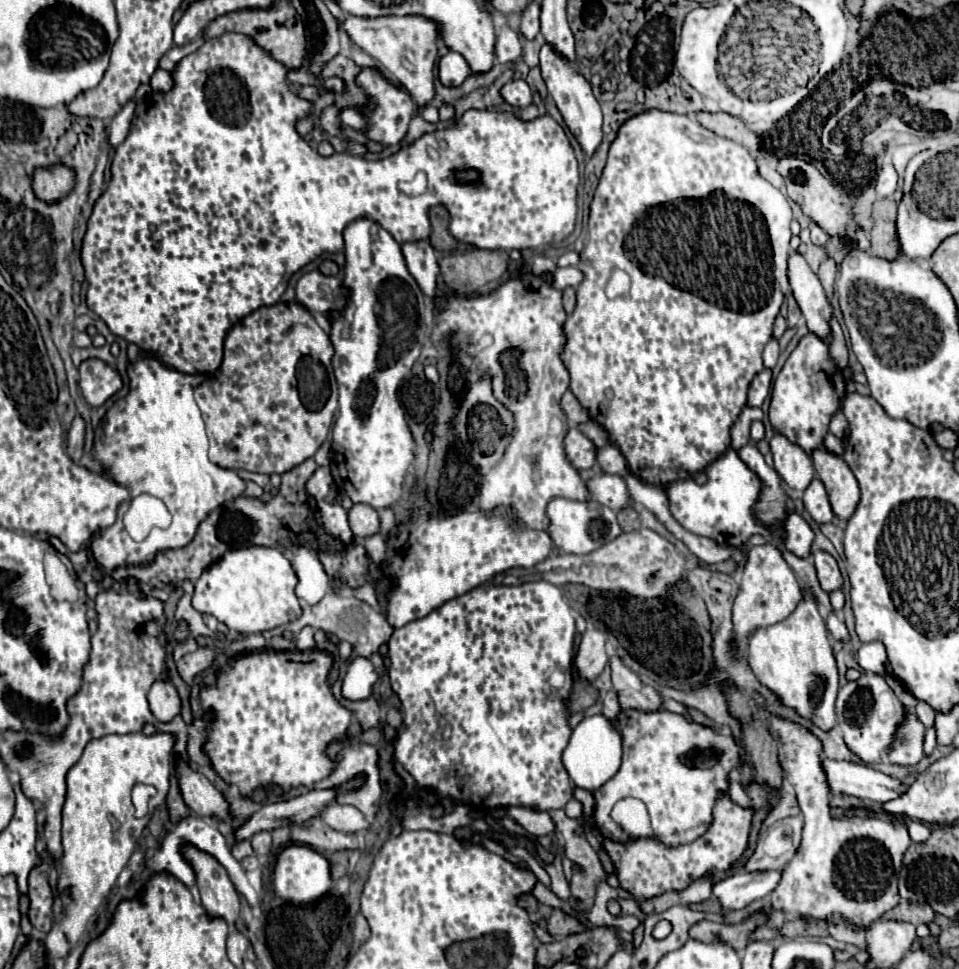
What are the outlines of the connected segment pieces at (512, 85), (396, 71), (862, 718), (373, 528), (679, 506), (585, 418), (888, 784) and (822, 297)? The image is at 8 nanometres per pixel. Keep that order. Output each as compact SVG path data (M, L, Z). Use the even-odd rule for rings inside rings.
M514 80L514 82L508 82L504 88L502 88L502 96L504 100L514 106L514 108L526 108L532 104L532 90L530 86L526 84L526 80Z
M346 16L342 22L338 22L340 32L344 32L352 44L366 50L370 56L374 56L412 96L416 106L422 110L432 102L436 96L434 90L434 62L436 62L436 42L438 42L438 30L430 20L422 20L422 16L384 16L384 18L358 18L358 16Z
M866 672L856 682L848 682L838 692L836 700L838 728L844 736L846 746L854 754L858 754L866 764L880 762L884 758L894 738L896 726L902 722L902 716L904 716L904 706L896 698L894 690L888 686L888 682L878 674Z
M354 504L348 512L348 522L350 522L350 530L358 538L376 534L378 526L380 526L378 512L374 508L370 508L368 504Z
M728 448L720 458L716 458L706 468L706 476L708 476L708 482L704 486L698 486L692 480L676 480L664 488L670 502L672 516L688 532L712 538L722 546L734 546L734 548L746 546L750 536L754 534L762 534L764 538L772 536L772 530L764 526L754 514L754 504L760 500L762 482L740 460L736 450Z
M570 390L562 396L562 408L564 408L564 412L566 412L568 424L572 424L572 426L580 426L580 424L590 422L590 414L588 414L588 410L578 402L578 398L576 398Z
M826 760L826 776L830 780L830 790L836 794L852 794L874 804L890 802L902 796L908 786L894 776L874 770L866 764L856 762L834 762Z
M794 252L788 260L788 278L792 294L806 318L808 330L816 334L822 342L832 340L830 320L834 316L832 306L826 298L826 292L818 280L818 276L808 268L806 260Z

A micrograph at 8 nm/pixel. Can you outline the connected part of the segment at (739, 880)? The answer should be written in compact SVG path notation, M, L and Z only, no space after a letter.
M738 870L726 880L714 884L714 894L728 910L740 910L750 902L768 896L780 882L782 872L768 870L768 872L746 872Z

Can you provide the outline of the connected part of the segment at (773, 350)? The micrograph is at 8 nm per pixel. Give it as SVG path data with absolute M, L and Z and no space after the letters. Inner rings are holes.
M772 338L764 348L764 366L774 368L778 362L778 342Z

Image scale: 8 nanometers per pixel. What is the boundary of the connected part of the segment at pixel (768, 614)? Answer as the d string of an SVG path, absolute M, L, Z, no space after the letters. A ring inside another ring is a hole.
M774 544L766 546L752 546L748 550L748 564L744 566L742 573L742 584L740 594L734 602L734 632L736 642L740 646L740 652L746 650L748 636L762 626L776 624L792 614L798 600L802 598L802 590L798 580L794 578L794 572L784 562L782 554Z

